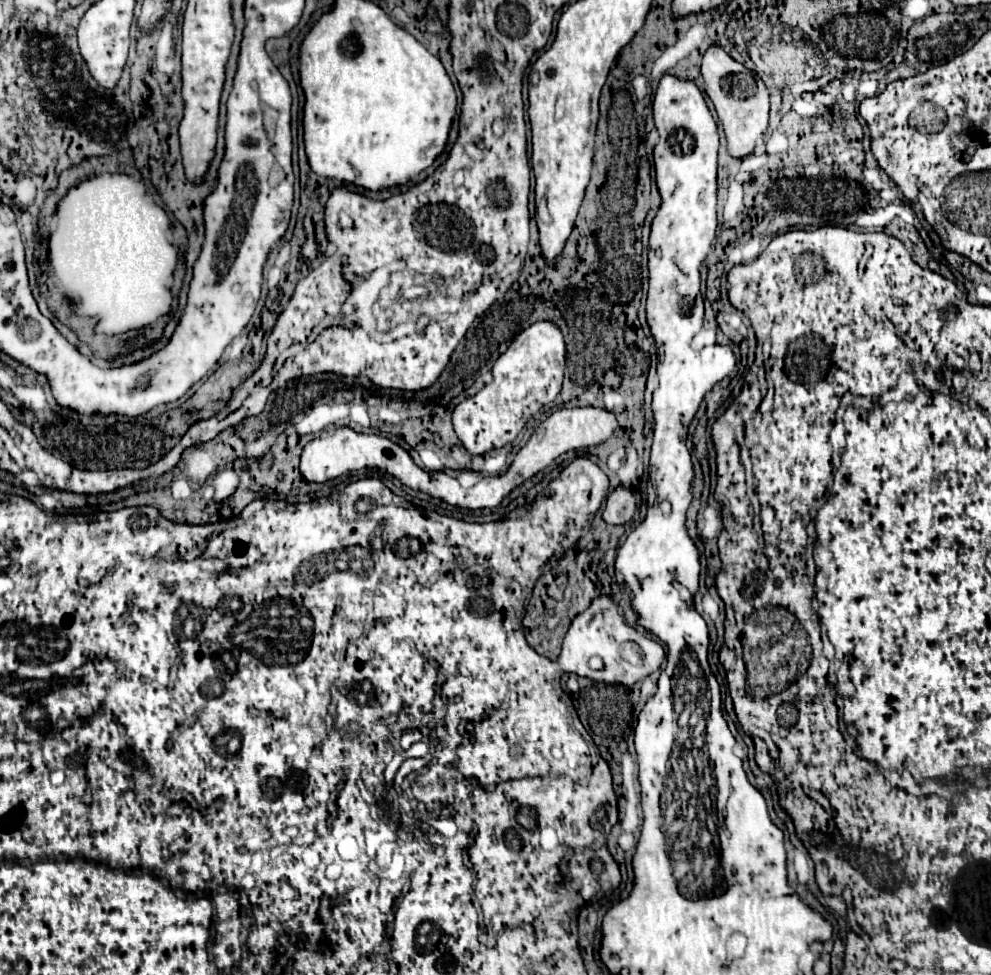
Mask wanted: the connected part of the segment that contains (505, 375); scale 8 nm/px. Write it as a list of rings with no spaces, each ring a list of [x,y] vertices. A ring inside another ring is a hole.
[[[550,320],[534,323],[517,334],[506,352],[494,363],[493,382],[453,410],[454,432],[462,446],[470,454],[484,454],[510,444],[526,422],[560,394],[564,380],[564,356],[564,336],[560,326]]]

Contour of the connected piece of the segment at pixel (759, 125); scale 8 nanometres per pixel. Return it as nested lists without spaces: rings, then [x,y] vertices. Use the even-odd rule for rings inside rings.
[[[710,46],[702,58],[702,78],[706,84],[706,94],[714,102],[718,120],[722,122],[728,152],[732,158],[744,158],[755,149],[764,138],[769,124],[770,99],[764,82],[740,62],[730,58],[720,46]]]

